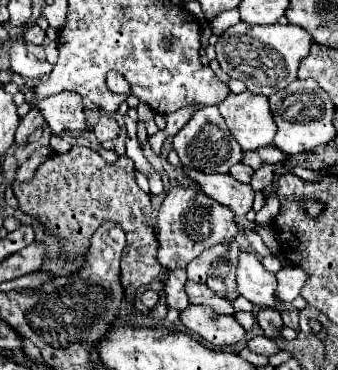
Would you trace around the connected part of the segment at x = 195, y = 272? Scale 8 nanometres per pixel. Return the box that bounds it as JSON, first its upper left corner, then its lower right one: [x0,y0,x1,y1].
[188,241,230,283]

